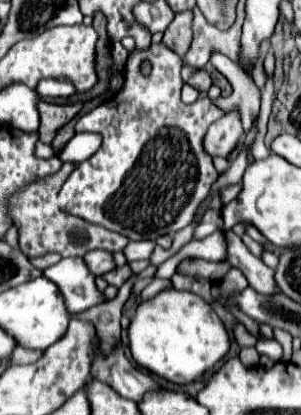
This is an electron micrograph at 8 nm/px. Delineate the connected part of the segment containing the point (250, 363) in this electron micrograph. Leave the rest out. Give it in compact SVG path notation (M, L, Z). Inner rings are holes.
M254 347L242 349L242 351L240 351L240 361L242 361L246 367L256 367L256 365L258 365L258 351L256 351Z

